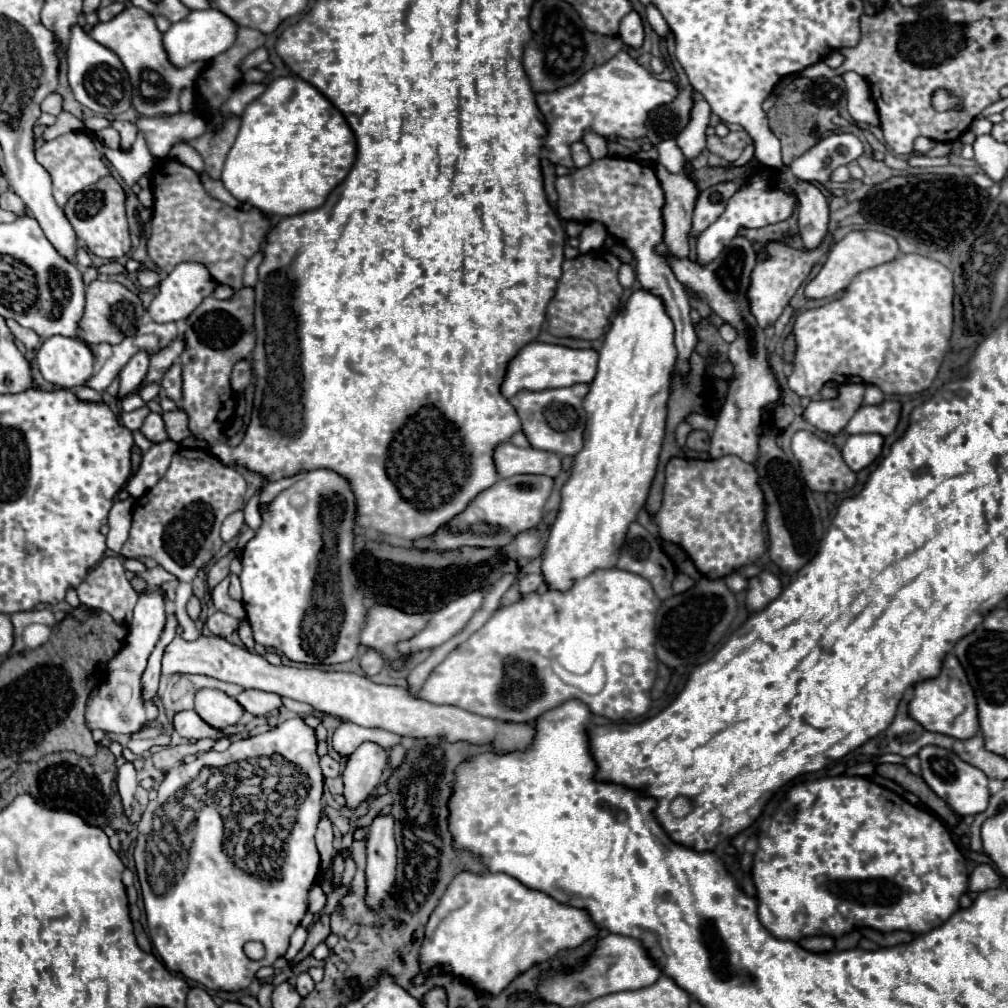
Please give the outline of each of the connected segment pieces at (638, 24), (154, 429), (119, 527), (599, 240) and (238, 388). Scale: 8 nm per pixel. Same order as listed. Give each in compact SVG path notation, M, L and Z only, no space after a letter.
M631 10L621 20L619 36L621 36L625 48L633 48L633 50L641 48L641 44L643 44L643 22L641 22L641 16L635 10Z
M151 412L147 418L145 418L145 428L141 428L141 432L145 432L145 436L151 440L151 442L163 442L167 440L167 430L165 430L165 422L161 418L161 414L157 412Z
M133 498L127 500L117 500L113 508L109 510L107 534L107 548L113 550L115 554L121 552L121 546L129 538L129 528L131 528L131 508L133 508Z
M589 222L579 236L579 252L587 254L591 250L599 250L603 247L606 237L607 230L601 223Z
M247 360L237 362L237 364L235 364L235 368L233 368L233 374L231 374L231 388L233 388L233 392L241 394L241 392L249 386L251 378L253 378L251 364L249 364Z

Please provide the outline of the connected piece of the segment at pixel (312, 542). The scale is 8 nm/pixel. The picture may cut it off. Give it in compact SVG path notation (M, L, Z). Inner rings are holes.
M313 470L307 472L301 480L297 480L291 488L283 490L269 506L269 512L261 512L263 524L259 526L255 538L245 546L241 562L243 562L243 572L239 574L241 586L243 586L243 608L247 612L247 620L251 622L253 628L253 636L257 644L271 644L277 652L281 652L283 656L287 656L291 662L301 662L301 664L341 664L341 662L349 662L359 648L359 632L361 626L365 622L365 606L363 606L363 594L357 588L357 578L353 572L353 518L355 518L355 498L353 492L349 490L349 484L345 482L345 478L341 478L339 474L331 472L331 470ZM331 528L331 540L329 544L325 544L323 538L323 530Z

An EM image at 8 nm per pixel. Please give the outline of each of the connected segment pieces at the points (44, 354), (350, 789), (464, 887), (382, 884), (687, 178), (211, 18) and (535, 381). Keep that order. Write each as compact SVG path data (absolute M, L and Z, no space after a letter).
M47 338L37 348L37 362L43 378L59 388L85 384L93 374L93 354L85 342L75 338Z
M363 742L349 756L343 772L343 796L349 808L357 808L361 802L365 802L369 792L381 782L388 761L387 750L375 742Z
M459 872L447 886L437 908L429 916L425 926L425 936L419 948L419 968L421 972L413 978L415 986L421 986L431 976L433 968L439 968L443 974L457 978L465 986L473 986L485 996L499 996L517 976L529 968L553 960L559 952L573 950L587 940L595 940L599 930L591 920L585 908L575 908L571 904L561 904L541 890L527 888L517 878L509 874L491 874L491 872Z
M391 814L375 816L366 846L367 902L375 910L396 880L397 844L393 840L393 824Z
M661 168L658 173L665 186L665 244L673 258L689 258L689 232L699 198L697 182L689 172L672 174Z
M217 8L209 10L193 10L187 18L171 24L171 28L163 34L163 46L169 56L169 62L175 68L185 68L193 62L209 62L217 54L225 52L235 42L237 24L221 14Z
M531 342L527 344L513 362L509 362L509 370L505 376L505 382L501 386L501 392L507 398L513 398L521 390L549 390L549 388L563 388L573 384L591 384L597 372L597 358L599 354L591 348L587 350L573 350L567 346L557 344L543 344L543 342Z

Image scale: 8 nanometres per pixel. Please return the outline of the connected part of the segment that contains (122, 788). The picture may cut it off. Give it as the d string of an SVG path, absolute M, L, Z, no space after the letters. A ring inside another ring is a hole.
M125 762L117 770L117 790L125 808L125 816L131 818L133 814L133 802L135 802L135 788L137 788L137 772L131 762Z

